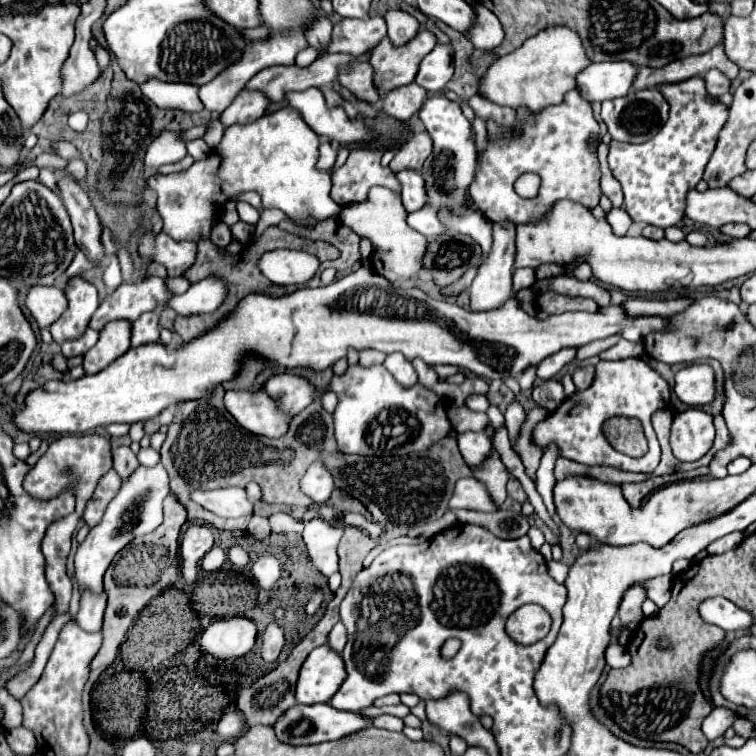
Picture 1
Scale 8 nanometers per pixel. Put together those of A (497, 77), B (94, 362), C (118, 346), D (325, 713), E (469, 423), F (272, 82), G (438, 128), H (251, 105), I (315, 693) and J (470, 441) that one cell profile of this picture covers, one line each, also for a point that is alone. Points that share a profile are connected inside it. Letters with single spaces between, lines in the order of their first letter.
A
B C
D
E
F
G
H
I
J

